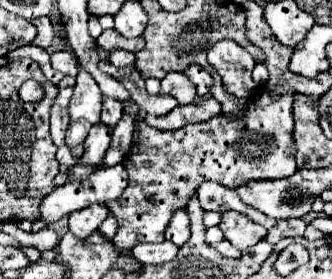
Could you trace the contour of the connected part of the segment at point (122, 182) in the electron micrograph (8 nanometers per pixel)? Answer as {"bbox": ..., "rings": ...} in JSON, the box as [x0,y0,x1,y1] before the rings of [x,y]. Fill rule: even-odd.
{"bbox":[40,163,128,223],"rings":[[[118,163],[118,165],[114,165],[114,167],[98,167],[88,179],[84,179],[84,181],[80,181],[80,183],[76,183],[76,179],[74,179],[74,181],[64,183],[62,187],[56,187],[56,189],[44,199],[44,203],[40,205],[42,219],[44,219],[46,223],[52,223],[52,221],[62,219],[64,215],[70,215],[70,213],[74,213],[74,211],[78,211],[78,209],[84,209],[84,207],[90,207],[90,205],[94,205],[94,203],[104,203],[104,205],[106,205],[108,201],[120,197],[120,193],[126,189],[126,185],[128,185],[128,173],[126,173],[126,169],[124,169],[122,163]]]}

